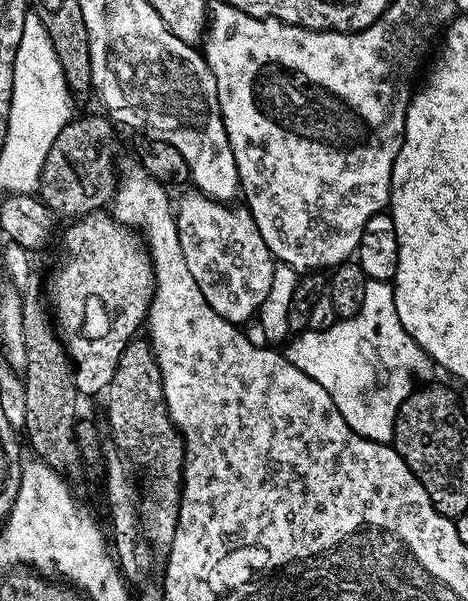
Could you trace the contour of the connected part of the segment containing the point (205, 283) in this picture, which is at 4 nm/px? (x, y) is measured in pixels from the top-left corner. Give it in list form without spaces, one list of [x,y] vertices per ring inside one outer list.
[[[191,190],[191,193],[185,195],[175,206],[175,217],[177,220],[177,231],[179,232],[179,240],[183,249],[183,256],[187,263],[187,268],[191,271],[191,276],[195,277],[195,282],[199,286],[199,290],[203,293],[203,296],[207,299],[207,304],[211,305],[211,308],[215,312],[219,313],[219,316],[223,316],[225,320],[232,323],[233,325],[242,325],[243,323],[250,321],[259,311],[269,290],[271,290],[271,284],[274,278],[274,270],[276,266],[276,261],[267,248],[267,244],[263,242],[263,238],[259,234],[258,225],[255,224],[254,218],[251,216],[248,207],[239,206],[235,210],[229,210],[233,208],[228,208],[220,202],[216,202],[213,199],[207,197],[205,194]]]

